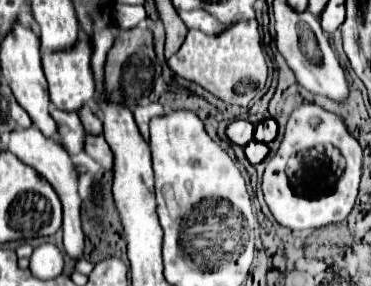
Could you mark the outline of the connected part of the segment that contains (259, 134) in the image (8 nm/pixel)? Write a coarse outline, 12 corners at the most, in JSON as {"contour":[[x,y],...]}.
{"contour":[[275,119],[255,127],[255,141],[271,143],[277,135]]}

